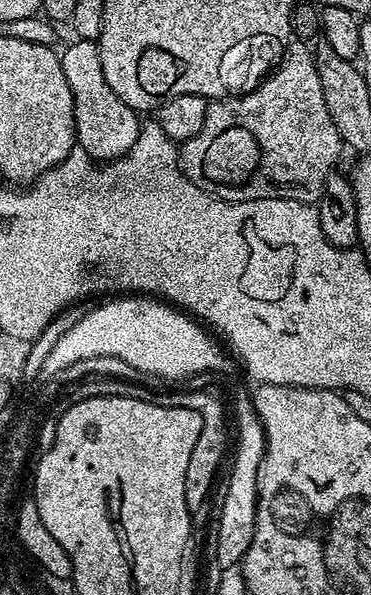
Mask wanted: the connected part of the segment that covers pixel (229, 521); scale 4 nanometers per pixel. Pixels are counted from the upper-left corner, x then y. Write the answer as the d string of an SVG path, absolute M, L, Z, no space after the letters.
M241 390L233 398L233 404L239 407L239 414L241 414L243 434L239 434L241 438L240 459L237 460L233 478L225 483L221 512L217 514L218 550L215 559L222 569L235 564L240 565L254 540L257 525L258 470L265 456L265 431L253 408L250 393Z

